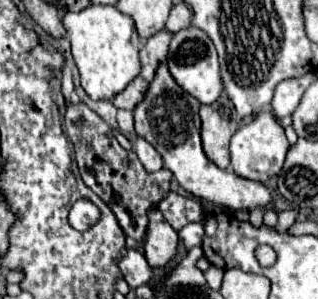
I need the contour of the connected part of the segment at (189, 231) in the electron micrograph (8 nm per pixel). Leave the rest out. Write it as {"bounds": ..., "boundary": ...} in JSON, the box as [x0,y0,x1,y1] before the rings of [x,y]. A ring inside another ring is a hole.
{"bounds":[179,223,205,249],"boundary":[[[189,223],[189,225],[185,225],[179,231],[179,239],[181,239],[181,243],[183,243],[185,249],[191,249],[195,245],[201,245],[203,235],[205,235],[205,229],[203,229],[201,223]]]}

